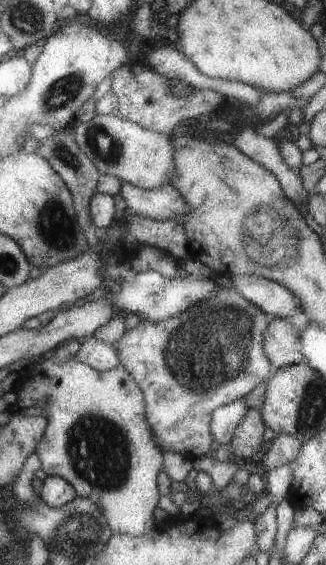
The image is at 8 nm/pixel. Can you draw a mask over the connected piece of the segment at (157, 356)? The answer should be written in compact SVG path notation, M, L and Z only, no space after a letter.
M221 287L212 298L200 302L200 304L194 304L190 308L186 308L184 312L168 318L168 320L162 320L162 322L150 322L150 320L141 320L138 326L128 330L118 341L118 359L120 365L124 366L126 372L132 376L133 381L136 382L137 386L140 386L142 395L144 396L144 415L146 421L152 430L153 436L156 436L158 446L162 452L174 452L174 454L180 454L184 458L190 460L196 460L205 456L211 449L212 446L212 434L210 434L210 422L212 414L220 407L231 404L238 400L238 398L244 398L247 396L260 382L269 380L274 372L272 362L268 360L268 356L264 354L264 330L268 328L268 324L275 318L271 313L266 313L262 308L248 302L246 298L242 298L238 292L233 288Z

